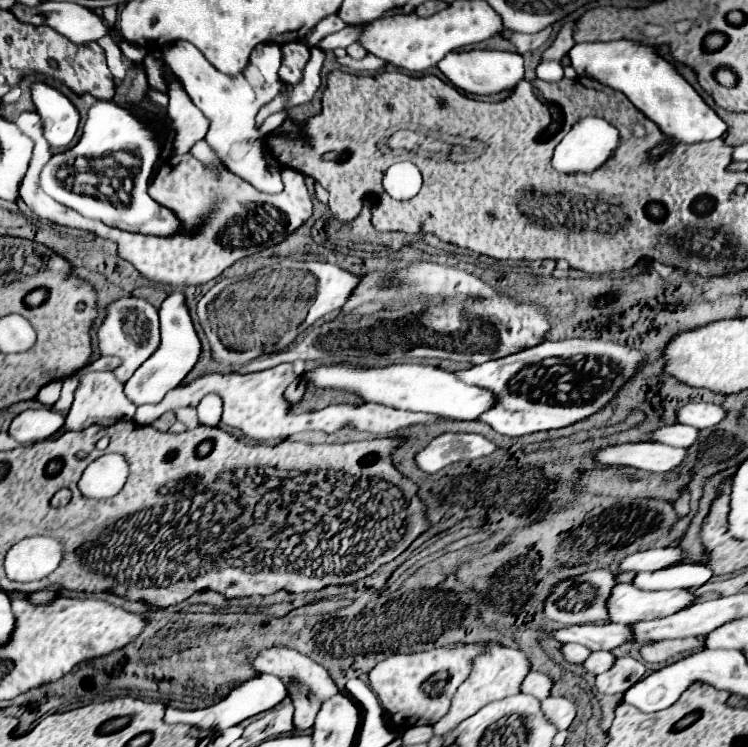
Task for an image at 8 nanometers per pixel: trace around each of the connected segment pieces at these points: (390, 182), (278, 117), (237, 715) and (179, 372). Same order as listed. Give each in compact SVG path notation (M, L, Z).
M412 162L393 164L386 171L382 181L386 191L398 201L414 197L421 189L422 183L422 175Z
M285 110L277 112L269 116L259 128L259 131L264 136L270 134L276 128L278 128L282 123L288 118L288 114Z
M262 673L262 675L256 675L256 677L252 677L252 679L248 679L248 681L237 685L225 698L218 703L214 703L214 705L210 705L210 707L196 709L196 711L180 711L180 709L166 707L164 721L172 723L172 725L174 723L188 723L188 725L194 725L194 727L206 729L206 731L222 731L226 727L238 725L240 721L244 721L244 719L248 719L252 715L258 715L262 711L272 709L274 705L278 705L287 695L284 683L278 677Z
M180 291L168 295L164 303L160 305L160 333L162 333L162 343L160 347L136 369L136 373L126 381L124 393L134 405L144 405L144 403L160 403L162 397L182 383L186 373L194 367L200 355L200 341L194 331L192 319L188 315L188 307L184 303L184 295Z

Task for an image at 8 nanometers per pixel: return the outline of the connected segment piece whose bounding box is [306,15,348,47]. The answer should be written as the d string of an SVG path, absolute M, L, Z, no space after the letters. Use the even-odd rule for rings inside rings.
M338 15L326 17L326 19L320 21L320 25L316 25L316 29L312 29L312 33L306 37L306 45L314 47L316 41L320 41L320 39L324 39L326 35L336 33L336 31L340 31L340 29L344 29L344 27L348 27L348 23L344 23Z

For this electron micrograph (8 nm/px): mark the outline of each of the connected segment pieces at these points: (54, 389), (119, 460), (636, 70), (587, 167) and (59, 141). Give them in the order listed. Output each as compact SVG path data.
M48 383L44 389L40 389L40 393L38 393L38 401L50 407L50 405L56 403L58 395L60 395L60 383Z
M104 453L88 465L88 473L82 473L78 488L84 497L106 499L121 491L129 475L124 456Z
M626 39L608 43L578 43L568 55L580 77L590 77L624 93L634 107L638 107L648 119L654 119L672 145L712 141L726 133L726 123L704 103L692 85L688 85L668 61L656 55L654 47Z
M580 119L558 143L552 167L560 173L592 171L604 163L618 145L618 131L604 119Z
M36 81L30 87L32 101L42 119L44 139L52 147L68 147L74 139L80 123L80 113L72 101L44 81Z

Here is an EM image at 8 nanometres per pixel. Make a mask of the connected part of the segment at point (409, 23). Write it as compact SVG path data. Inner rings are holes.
M454 1L448 9L432 17L418 17L416 13L410 13L376 19L366 29L362 29L358 43L368 53L376 55L386 63L408 71L424 71L442 61L450 51L472 43L480 43L504 31L506 29L502 25L502 19L496 15L494 9L490 9L486 1Z

